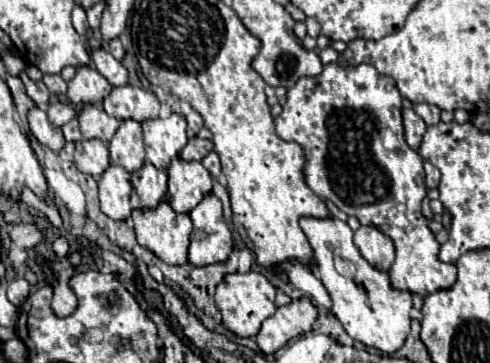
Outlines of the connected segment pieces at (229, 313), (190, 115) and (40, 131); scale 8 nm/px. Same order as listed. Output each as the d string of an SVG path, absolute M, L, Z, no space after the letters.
M233 272L223 278L223 282L217 286L215 292L215 304L221 310L223 324L235 332L237 336L255 336L259 332L259 326L265 318L269 318L277 306L275 306L275 286L265 278L261 272Z
M181 102L181 114L183 114L185 120L187 120L187 136L193 138L193 136L203 128L203 118L201 118L201 114L199 114L195 108L191 108L187 102Z
M31 108L29 114L27 114L27 120L29 120L29 128L31 128L31 134L45 146L49 146L53 152L59 152L65 144L65 138L63 138L63 132L61 128L55 128L49 118L47 118L47 112L41 110L41 108Z

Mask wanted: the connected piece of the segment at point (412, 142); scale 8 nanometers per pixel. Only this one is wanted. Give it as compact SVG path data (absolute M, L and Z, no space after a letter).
M405 108L405 110L403 110L403 126L405 126L405 140L407 140L407 144L409 144L413 150L417 150L417 148L419 148L419 142L421 142L421 138L423 138L423 134L425 134L425 130L427 130L427 124L423 122L423 118L419 118L419 116L415 114L413 108Z

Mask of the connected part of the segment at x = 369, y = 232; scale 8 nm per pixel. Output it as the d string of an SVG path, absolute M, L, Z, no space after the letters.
M361 226L355 232L355 244L371 266L375 266L379 270L391 268L391 264L395 260L395 246L393 246L393 240L389 236L385 236L379 228Z

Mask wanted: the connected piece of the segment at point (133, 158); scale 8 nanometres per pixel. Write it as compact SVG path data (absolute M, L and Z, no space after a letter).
M121 120L121 126L109 140L111 164L123 166L127 172L135 172L145 162L145 142L141 124L137 120Z

